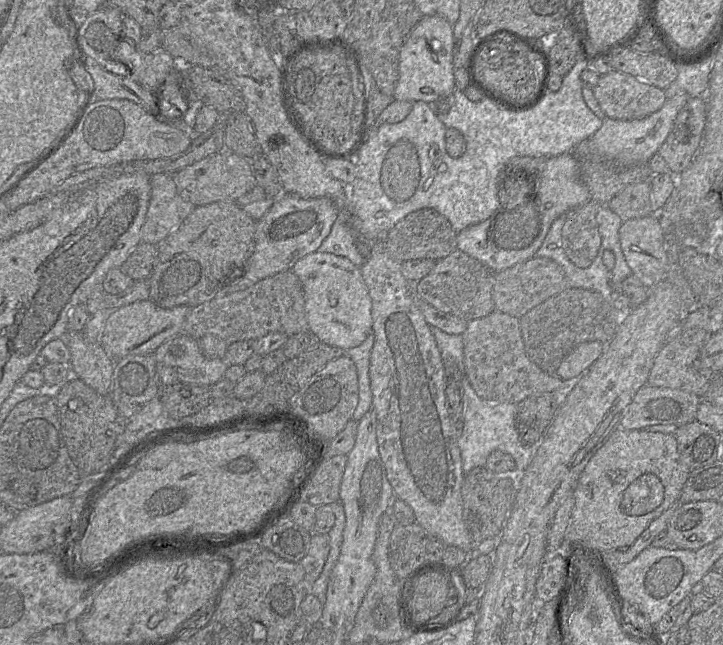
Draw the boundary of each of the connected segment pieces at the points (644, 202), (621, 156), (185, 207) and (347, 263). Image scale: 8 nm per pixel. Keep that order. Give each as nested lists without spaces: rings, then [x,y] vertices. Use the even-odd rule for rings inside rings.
[[[650,181],[629,184],[607,204],[622,221],[652,214]]]
[[[583,87],[582,93],[587,106],[602,120],[601,128],[590,140],[600,155],[611,160],[613,163],[623,166],[647,164],[650,158],[658,152],[671,132],[678,113],[691,98],[687,93],[679,93],[668,98],[661,109],[645,118],[620,120],[605,115],[595,97],[593,89]]]
[[[172,174],[151,175],[151,197],[140,232],[143,243],[158,244],[196,208],[178,194]]]
[[[313,252],[299,259],[291,271],[298,277],[305,294],[305,311],[308,328],[316,338],[328,345],[343,350],[355,348],[372,332],[372,300],[363,279],[360,267],[349,259],[331,253]]]

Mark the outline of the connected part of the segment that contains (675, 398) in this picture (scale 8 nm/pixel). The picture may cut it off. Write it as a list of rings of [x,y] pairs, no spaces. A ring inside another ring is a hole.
[[[645,384],[625,409],[618,426],[626,430],[667,424],[680,426],[696,420],[700,402],[701,398],[692,392]]]

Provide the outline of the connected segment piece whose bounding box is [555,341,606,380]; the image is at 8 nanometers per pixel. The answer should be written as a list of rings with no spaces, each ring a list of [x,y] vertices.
[[[599,341],[583,342],[576,346],[561,362],[555,375],[570,380],[583,373],[601,356],[606,344]]]

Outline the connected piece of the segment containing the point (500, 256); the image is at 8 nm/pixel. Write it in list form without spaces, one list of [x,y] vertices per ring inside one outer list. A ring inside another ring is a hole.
[[[572,153],[554,157],[519,156],[503,167],[499,180],[499,207],[485,221],[457,233],[457,248],[494,273],[535,256],[552,222],[590,201],[580,178],[580,166]]]

